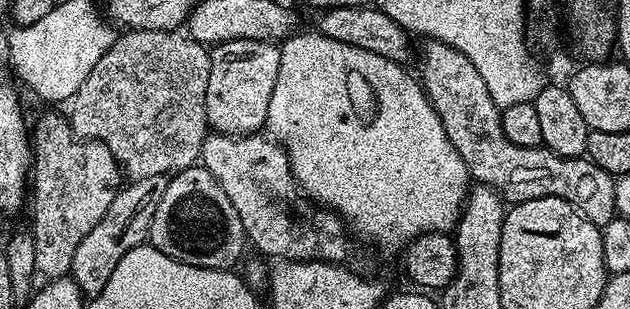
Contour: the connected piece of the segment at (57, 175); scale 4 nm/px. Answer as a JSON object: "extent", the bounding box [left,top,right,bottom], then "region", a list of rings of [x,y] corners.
{"extent":[30,114,122,288],"region":[[[44,114],[34,122],[34,175],[31,179],[30,210],[32,206],[32,227],[30,233],[34,240],[34,280],[33,287],[39,288],[59,278],[69,277],[74,264],[74,252],[78,244],[90,233],[90,228],[106,216],[106,208],[121,189],[122,169],[110,148],[97,141],[83,141],[72,133],[69,119],[56,114]]]}

